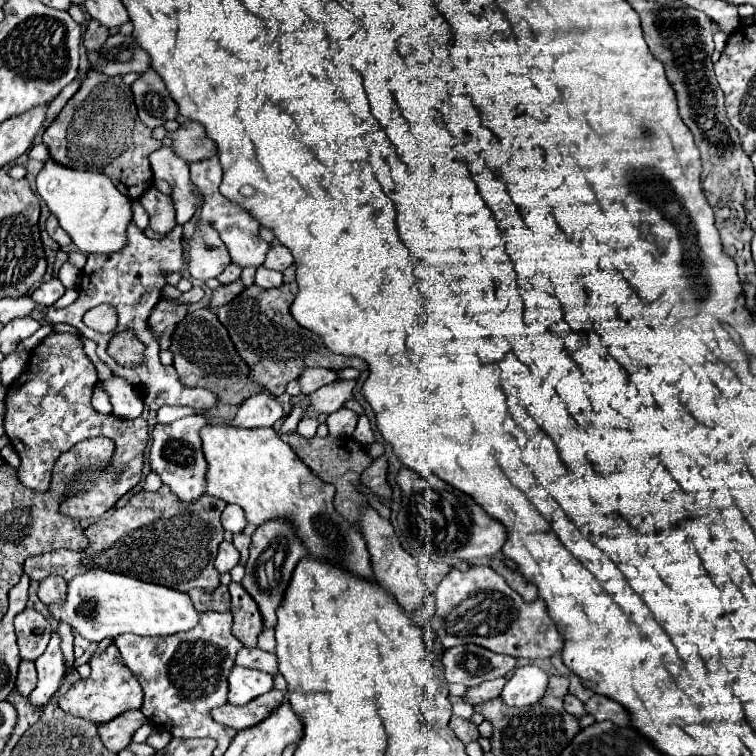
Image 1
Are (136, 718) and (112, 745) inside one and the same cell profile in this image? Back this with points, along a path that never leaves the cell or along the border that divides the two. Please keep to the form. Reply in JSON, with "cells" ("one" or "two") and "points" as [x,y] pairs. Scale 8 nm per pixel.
{"cells":"one","points":[[123,730]]}

